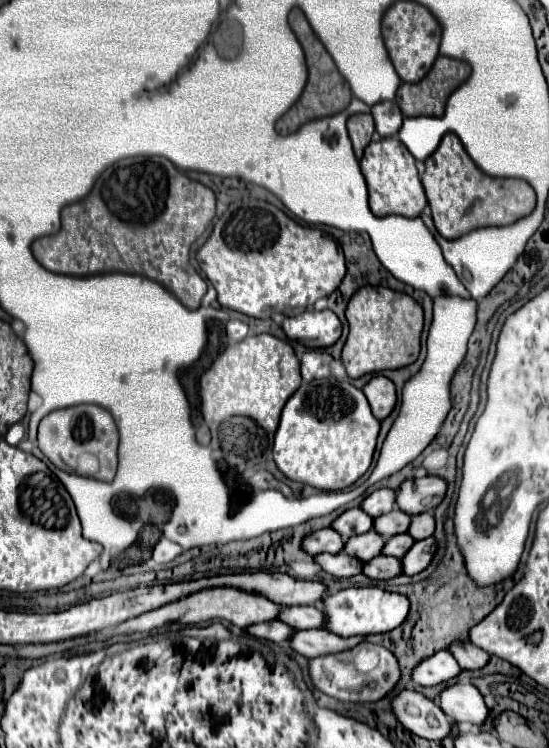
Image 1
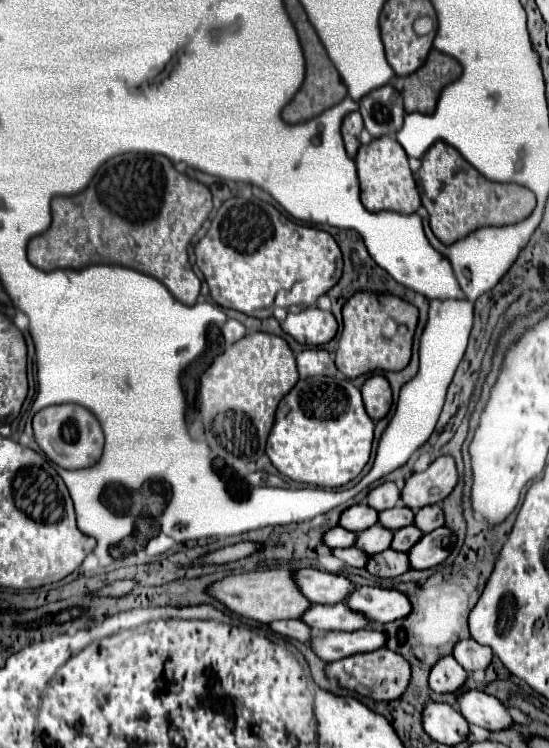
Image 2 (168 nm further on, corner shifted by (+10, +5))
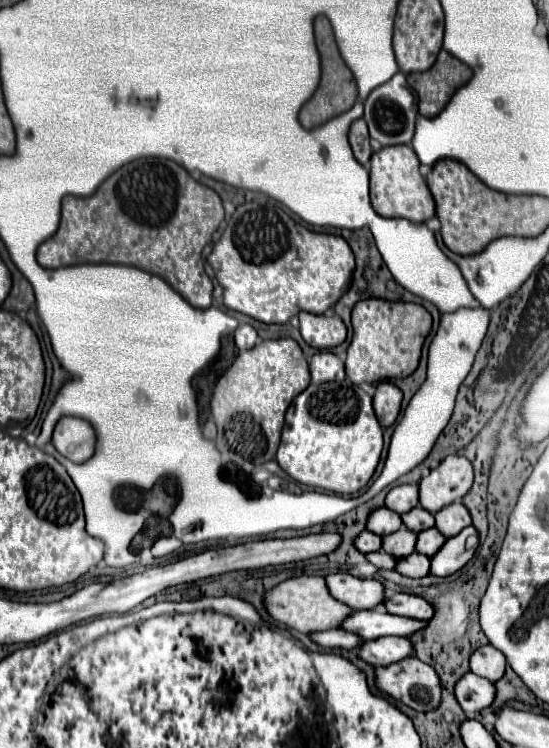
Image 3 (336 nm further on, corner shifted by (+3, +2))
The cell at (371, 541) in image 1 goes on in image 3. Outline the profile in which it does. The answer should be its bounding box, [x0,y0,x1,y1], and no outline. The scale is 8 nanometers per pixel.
[381,527,417,559]

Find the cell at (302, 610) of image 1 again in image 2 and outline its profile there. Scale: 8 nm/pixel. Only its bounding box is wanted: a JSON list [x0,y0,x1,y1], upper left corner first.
[302,602,372,634]

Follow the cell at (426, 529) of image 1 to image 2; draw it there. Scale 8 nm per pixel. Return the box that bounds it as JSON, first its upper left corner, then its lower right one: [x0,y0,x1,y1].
[414,504,444,534]

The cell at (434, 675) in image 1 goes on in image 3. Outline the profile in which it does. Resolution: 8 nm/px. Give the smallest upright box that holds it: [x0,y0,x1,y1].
[455,671,495,711]

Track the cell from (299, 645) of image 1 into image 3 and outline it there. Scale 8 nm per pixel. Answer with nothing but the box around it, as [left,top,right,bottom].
[357,637,413,665]

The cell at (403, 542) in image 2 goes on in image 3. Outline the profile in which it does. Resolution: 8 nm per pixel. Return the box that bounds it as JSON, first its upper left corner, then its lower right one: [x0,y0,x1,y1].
[415,529,445,557]

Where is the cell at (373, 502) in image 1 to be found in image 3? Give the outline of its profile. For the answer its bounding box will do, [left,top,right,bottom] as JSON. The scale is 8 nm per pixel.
[385,485,419,515]

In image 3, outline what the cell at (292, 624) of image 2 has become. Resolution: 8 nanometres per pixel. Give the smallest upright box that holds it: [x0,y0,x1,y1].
[309,629,361,649]

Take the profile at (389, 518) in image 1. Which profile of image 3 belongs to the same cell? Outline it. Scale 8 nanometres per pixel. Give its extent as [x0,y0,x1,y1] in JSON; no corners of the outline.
[401,507,435,533]

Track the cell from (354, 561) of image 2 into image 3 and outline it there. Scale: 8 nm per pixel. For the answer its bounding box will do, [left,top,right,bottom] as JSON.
[365,551,397,569]

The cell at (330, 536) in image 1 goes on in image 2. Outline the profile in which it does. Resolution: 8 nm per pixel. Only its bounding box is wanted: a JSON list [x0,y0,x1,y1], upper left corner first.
[324,526,356,548]

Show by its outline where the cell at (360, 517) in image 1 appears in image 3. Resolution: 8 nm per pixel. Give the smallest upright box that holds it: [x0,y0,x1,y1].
[365,507,403,537]

